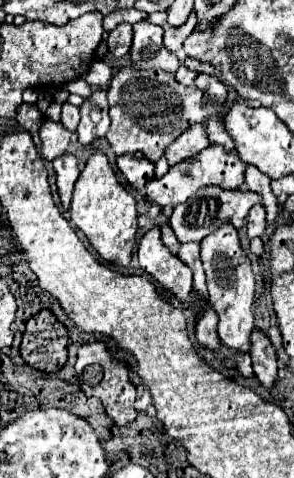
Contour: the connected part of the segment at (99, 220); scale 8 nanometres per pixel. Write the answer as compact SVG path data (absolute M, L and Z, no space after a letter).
M99 149L87 159L85 167L81 169L81 175L75 183L69 215L105 261L111 261L123 267L129 265L133 245L135 245L135 235L139 229L135 199L131 197L129 191L125 191L119 185L115 171L111 169L107 157Z

